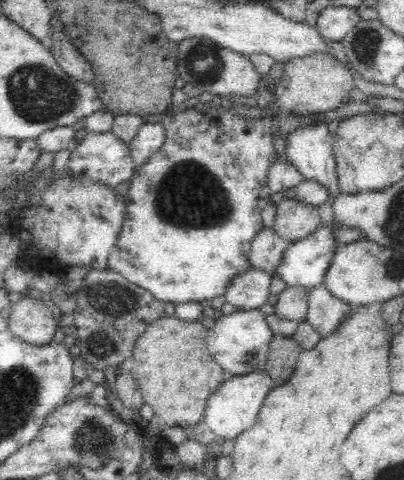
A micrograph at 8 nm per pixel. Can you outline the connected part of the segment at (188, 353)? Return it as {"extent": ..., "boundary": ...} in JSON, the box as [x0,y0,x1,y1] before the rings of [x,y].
{"extent":[126,316,228,434],"boundary":[[[175,316],[162,317],[152,321],[146,331],[136,339],[132,357],[126,362],[131,374],[137,379],[137,384],[145,403],[151,405],[154,415],[149,421],[150,434],[159,434],[162,430],[172,426],[194,425],[200,423],[204,417],[206,399],[218,385],[227,379],[228,374],[212,359],[212,354],[206,349],[207,329],[202,323],[188,322],[177,319]]]}

